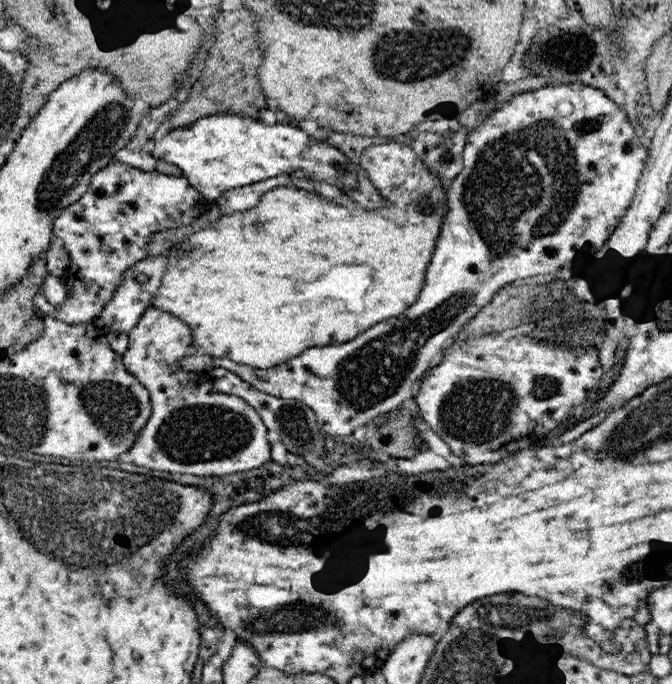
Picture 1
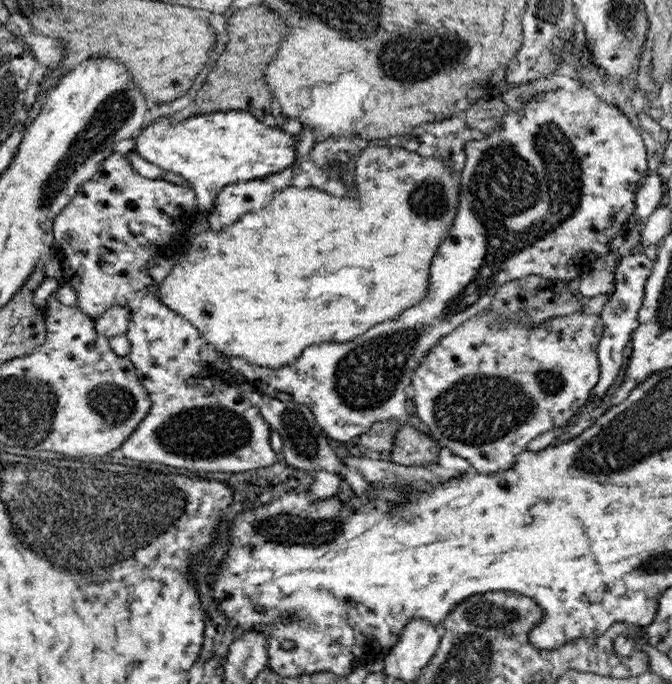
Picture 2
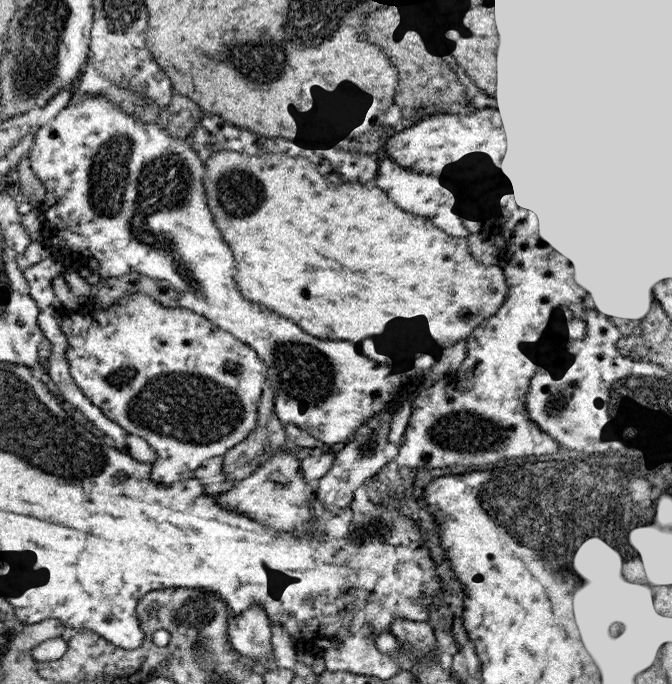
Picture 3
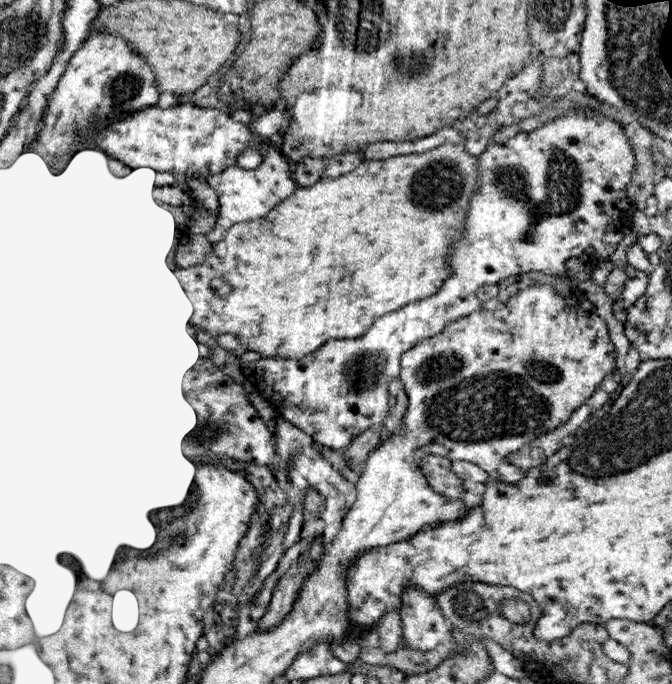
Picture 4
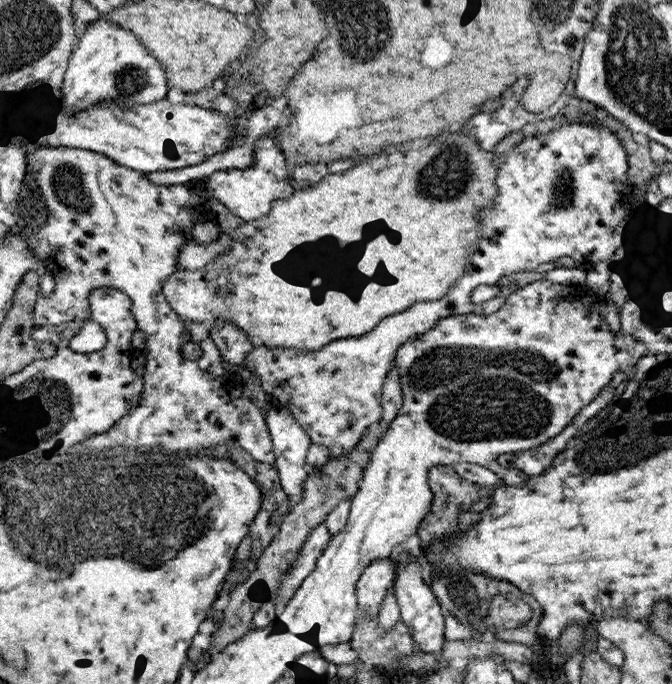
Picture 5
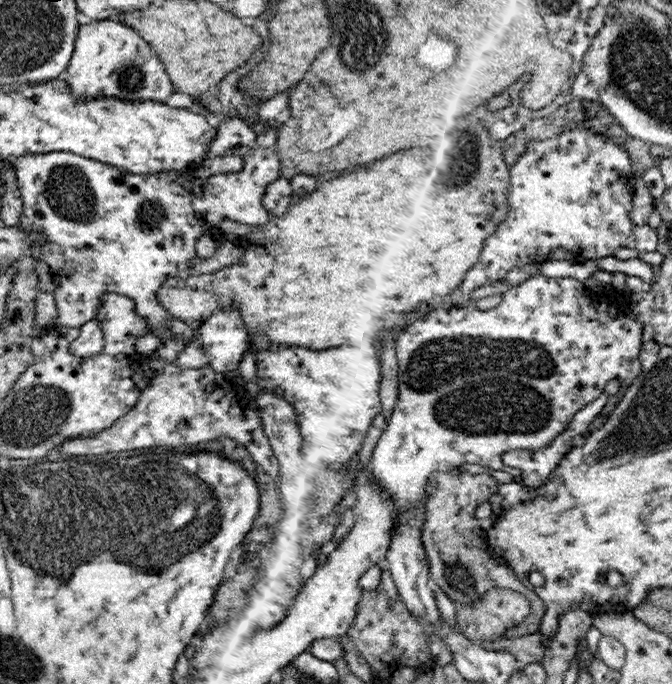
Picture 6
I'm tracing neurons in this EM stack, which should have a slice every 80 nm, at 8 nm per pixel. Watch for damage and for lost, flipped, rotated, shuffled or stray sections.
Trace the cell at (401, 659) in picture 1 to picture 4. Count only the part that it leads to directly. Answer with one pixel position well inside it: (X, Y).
(424, 627)

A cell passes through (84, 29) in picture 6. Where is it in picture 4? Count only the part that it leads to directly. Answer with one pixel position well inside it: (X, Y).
(106, 77)

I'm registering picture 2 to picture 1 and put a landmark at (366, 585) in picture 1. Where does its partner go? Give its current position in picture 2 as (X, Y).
(366, 585)

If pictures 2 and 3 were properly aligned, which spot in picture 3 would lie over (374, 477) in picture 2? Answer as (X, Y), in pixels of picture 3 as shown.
(297, 477)

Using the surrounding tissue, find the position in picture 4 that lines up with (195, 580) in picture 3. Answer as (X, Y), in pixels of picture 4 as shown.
(476, 580)

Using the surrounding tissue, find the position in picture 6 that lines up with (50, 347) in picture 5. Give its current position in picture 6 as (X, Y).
(48, 352)

